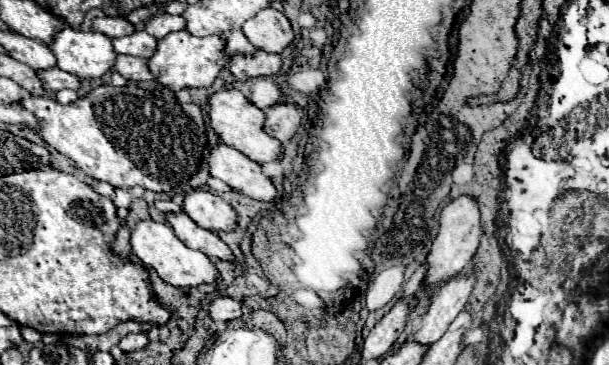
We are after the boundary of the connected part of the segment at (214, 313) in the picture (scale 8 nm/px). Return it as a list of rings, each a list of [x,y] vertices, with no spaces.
[[[215,298],[211,302],[211,318],[215,322],[229,322],[241,316],[241,304],[233,298]]]

